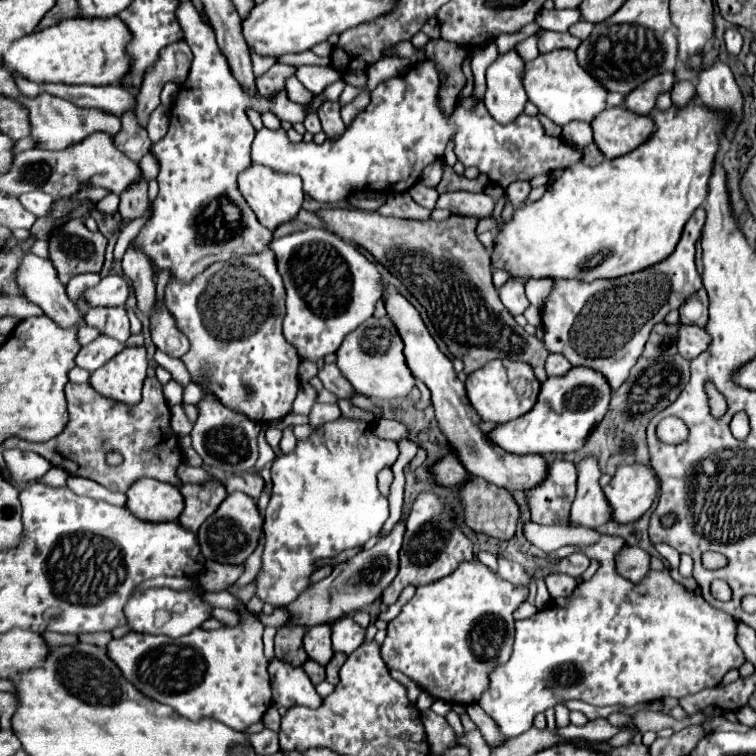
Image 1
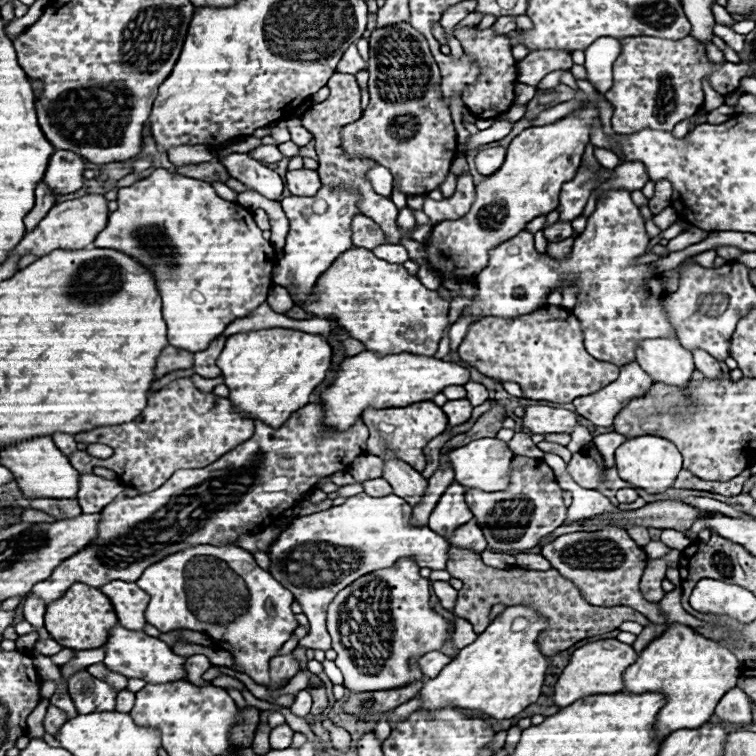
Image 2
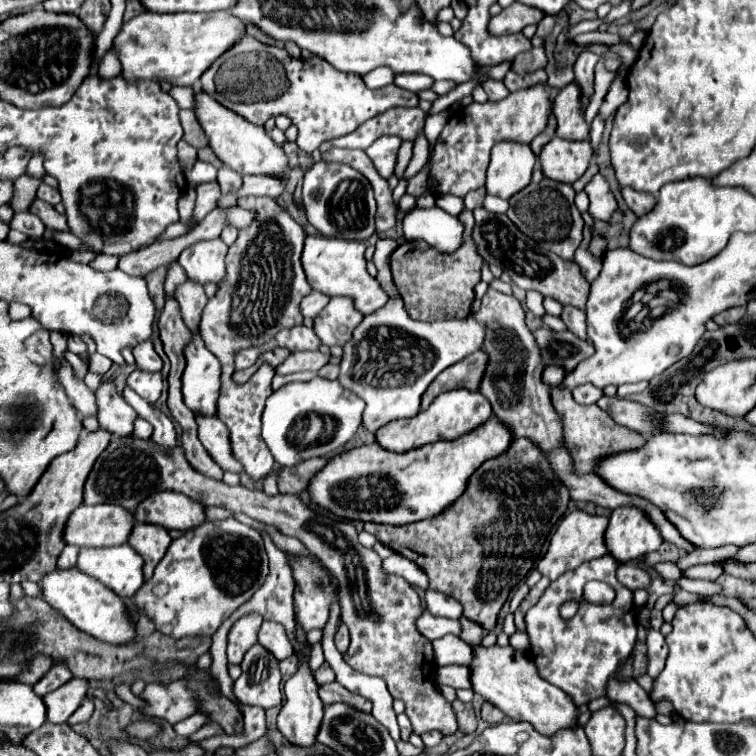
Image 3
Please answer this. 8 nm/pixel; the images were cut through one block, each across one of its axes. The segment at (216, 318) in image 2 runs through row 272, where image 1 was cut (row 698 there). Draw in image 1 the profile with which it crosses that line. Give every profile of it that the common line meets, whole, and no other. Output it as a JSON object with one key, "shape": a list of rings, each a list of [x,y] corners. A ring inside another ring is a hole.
{"shape":[[[243,604],[237,613],[242,613],[244,618],[234,628],[196,628],[180,638],[128,632],[108,644],[108,656],[112,656],[122,674],[136,684],[140,692],[172,706],[180,716],[188,720],[208,716],[244,732],[262,720],[272,704],[272,692],[268,660],[262,652],[264,624]]]}

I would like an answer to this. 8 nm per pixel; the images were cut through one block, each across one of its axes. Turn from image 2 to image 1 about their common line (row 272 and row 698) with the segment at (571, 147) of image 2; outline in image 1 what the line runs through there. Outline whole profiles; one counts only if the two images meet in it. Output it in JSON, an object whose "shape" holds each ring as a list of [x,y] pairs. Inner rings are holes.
{"shape":[[[478,560],[462,562],[456,572],[420,586],[402,612],[388,622],[382,656],[390,670],[400,670],[434,698],[472,704],[488,686],[488,672],[512,654],[512,612],[526,600],[528,586],[514,586]]]}

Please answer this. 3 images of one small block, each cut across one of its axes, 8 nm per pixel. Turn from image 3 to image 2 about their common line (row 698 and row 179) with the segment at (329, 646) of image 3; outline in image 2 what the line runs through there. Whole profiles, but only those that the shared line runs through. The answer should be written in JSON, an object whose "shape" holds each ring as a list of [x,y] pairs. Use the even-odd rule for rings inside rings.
{"shape":[[[376,166],[368,172],[368,180],[374,186],[374,192],[380,196],[390,196],[392,190],[392,174],[384,166]]]}

